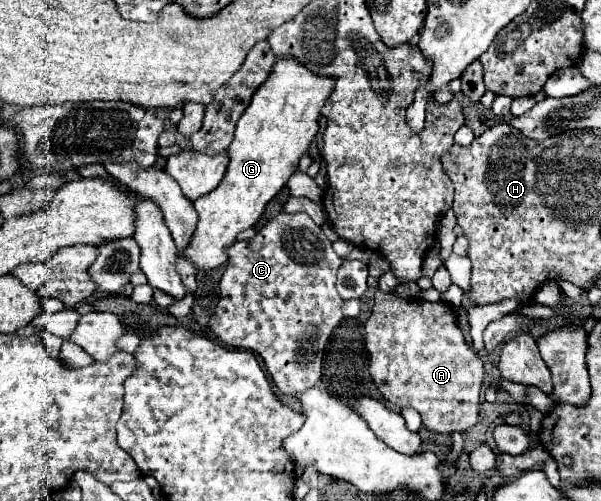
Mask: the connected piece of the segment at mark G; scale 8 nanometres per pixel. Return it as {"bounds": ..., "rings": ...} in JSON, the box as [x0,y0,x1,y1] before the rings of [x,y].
{"bounds":[183,58,333,270],"rings":[[[295,58],[279,60],[273,66],[271,76],[253,94],[251,104],[247,106],[247,110],[243,112],[243,116],[237,122],[235,140],[227,148],[227,154],[229,154],[227,174],[223,176],[221,184],[215,190],[211,190],[209,194],[205,194],[203,198],[197,198],[193,202],[193,208],[197,210],[199,220],[197,220],[197,228],[191,236],[191,242],[183,250],[183,254],[199,270],[213,270],[213,268],[219,268],[221,264],[225,264],[227,262],[227,248],[237,240],[237,234],[255,226],[257,220],[261,218],[267,202],[287,184],[289,176],[297,170],[301,154],[307,152],[309,144],[313,142],[313,138],[319,130],[317,120],[321,118],[321,108],[323,108],[325,100],[329,98],[331,90],[333,90],[333,78],[323,78],[323,76],[311,74]]]}

